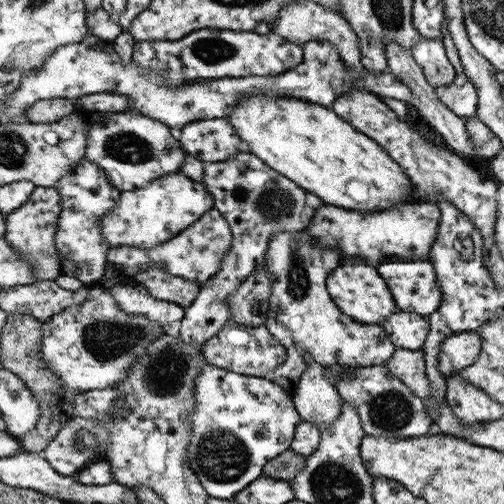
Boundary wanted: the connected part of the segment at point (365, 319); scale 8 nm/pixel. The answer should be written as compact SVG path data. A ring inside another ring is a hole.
M346 257L327 278L327 291L343 314L364 325L383 325L390 315L396 313L390 287L376 268L368 265L362 257Z

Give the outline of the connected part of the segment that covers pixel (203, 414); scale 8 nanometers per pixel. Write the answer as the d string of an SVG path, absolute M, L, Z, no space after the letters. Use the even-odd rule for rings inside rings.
M210 364L196 378L196 394L198 401L190 416L193 434L188 446L188 465L195 469L199 481L211 497L229 500L264 476L263 468L268 461L290 449L302 417L295 409L293 398L268 378L242 375Z

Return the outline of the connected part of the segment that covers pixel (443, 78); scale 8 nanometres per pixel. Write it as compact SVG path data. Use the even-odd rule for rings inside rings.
M423 38L410 48L414 60L425 74L426 80L433 86L450 86L456 78L456 70L446 57L442 40Z

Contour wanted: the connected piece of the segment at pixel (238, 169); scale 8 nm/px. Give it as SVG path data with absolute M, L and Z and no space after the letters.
M245 149L227 161L204 163L202 183L214 196L215 209L228 221L233 239L222 257L220 271L201 285L199 296L185 308L184 319L176 329L181 340L192 345L203 345L230 324L229 296L240 289L240 284L252 272L265 266L272 235L306 229L315 214L315 210L306 205L307 192L303 188Z

